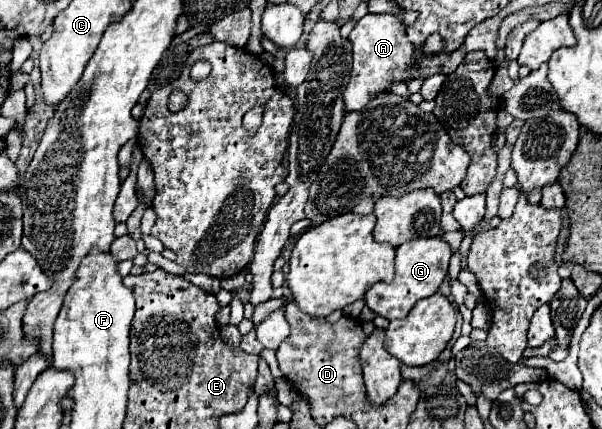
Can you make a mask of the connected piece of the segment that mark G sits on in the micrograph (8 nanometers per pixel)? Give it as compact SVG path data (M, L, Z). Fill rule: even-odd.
M418 237L396 247L396 279L392 283L376 283L366 295L366 305L376 313L392 319L402 319L410 313L418 299L430 297L438 291L440 283L448 275L448 261L452 257L448 241L442 237Z

